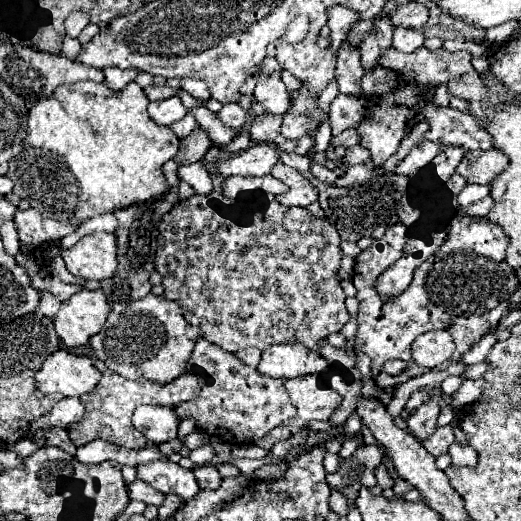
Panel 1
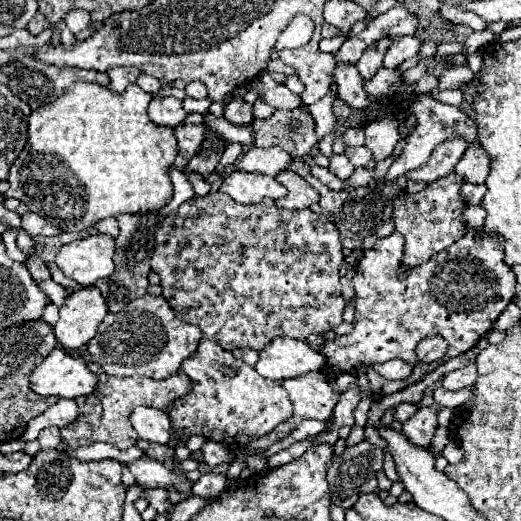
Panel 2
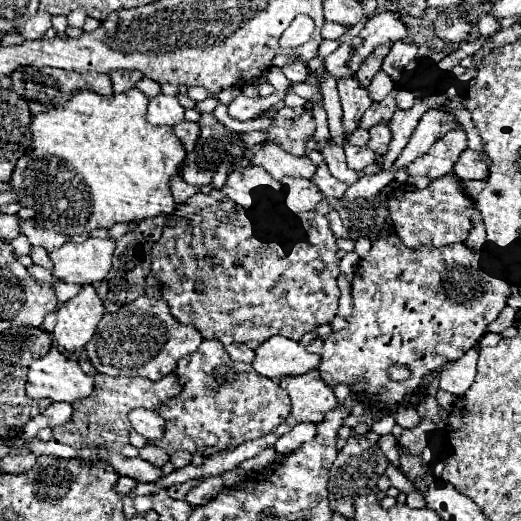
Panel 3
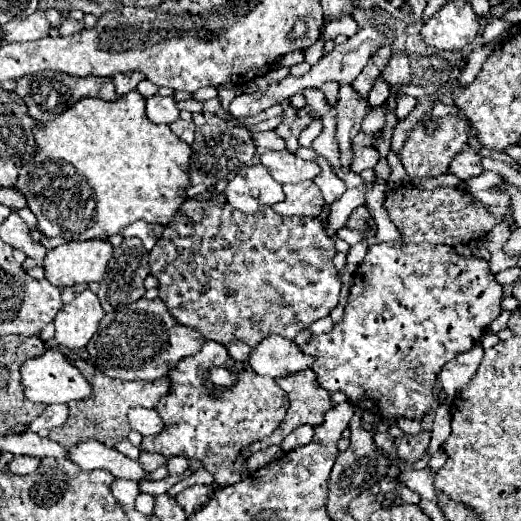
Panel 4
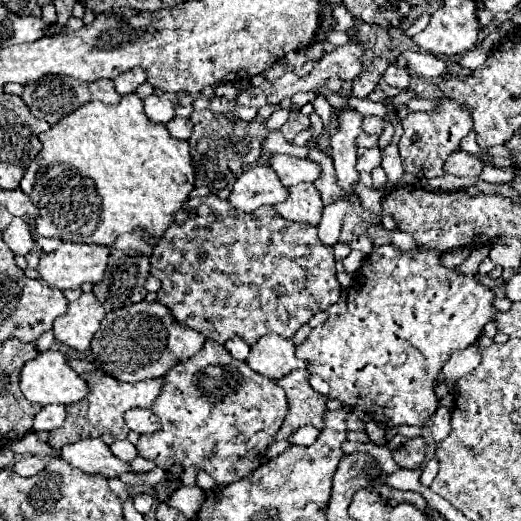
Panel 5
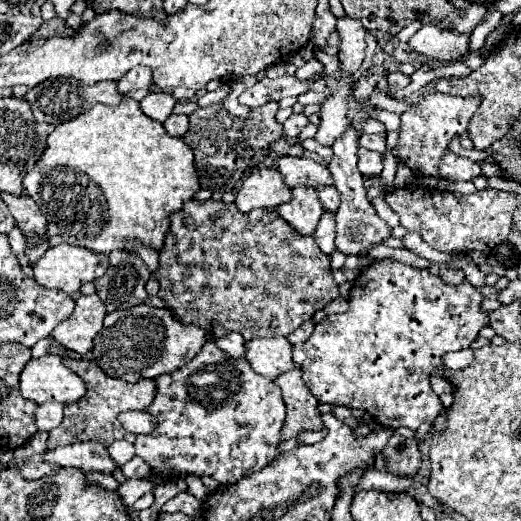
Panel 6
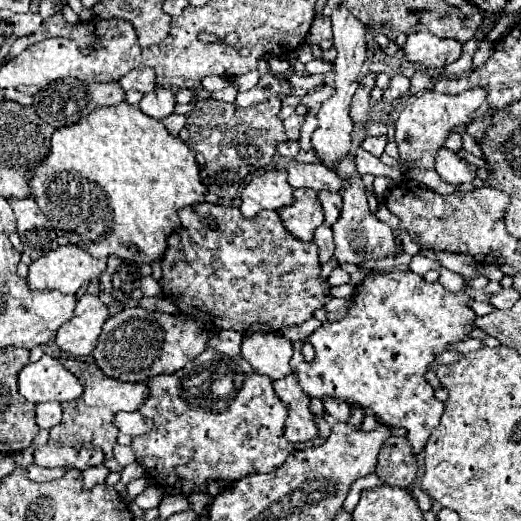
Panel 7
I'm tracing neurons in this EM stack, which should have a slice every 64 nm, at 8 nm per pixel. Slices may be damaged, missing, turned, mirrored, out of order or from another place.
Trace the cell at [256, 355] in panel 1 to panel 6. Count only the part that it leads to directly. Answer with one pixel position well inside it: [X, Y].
[233, 344]

